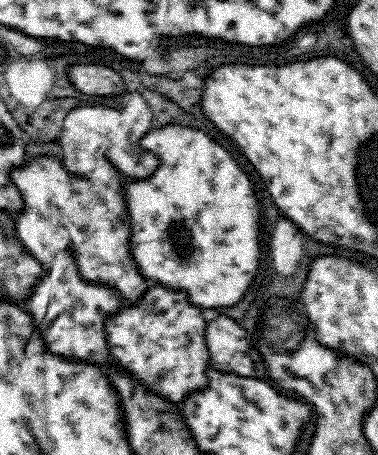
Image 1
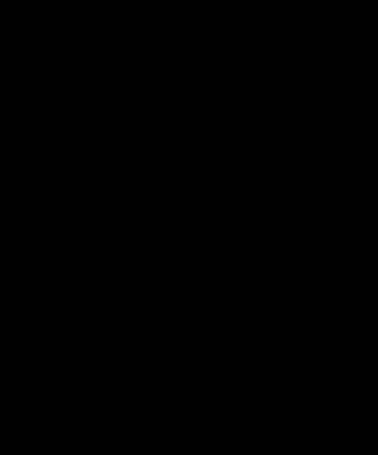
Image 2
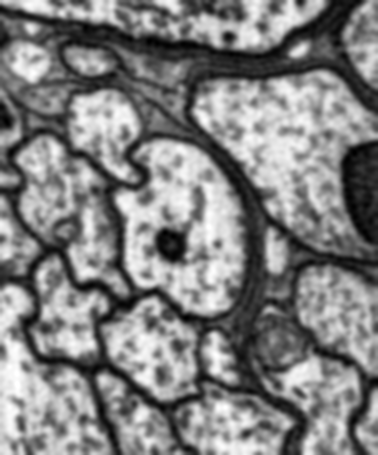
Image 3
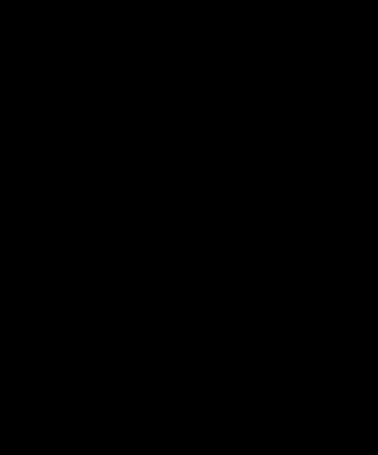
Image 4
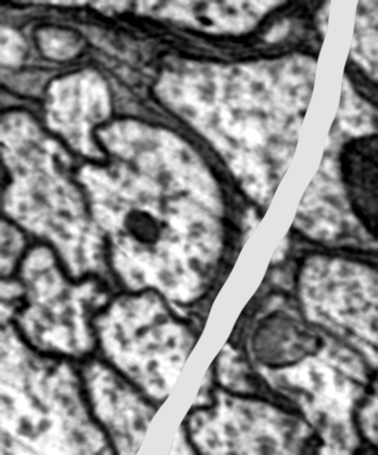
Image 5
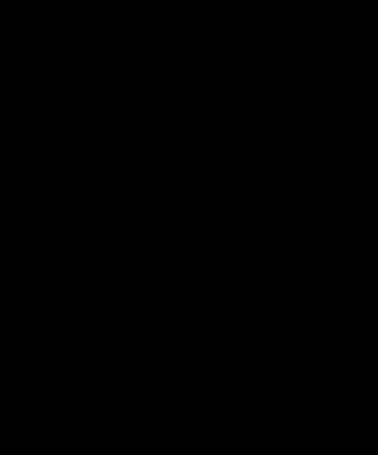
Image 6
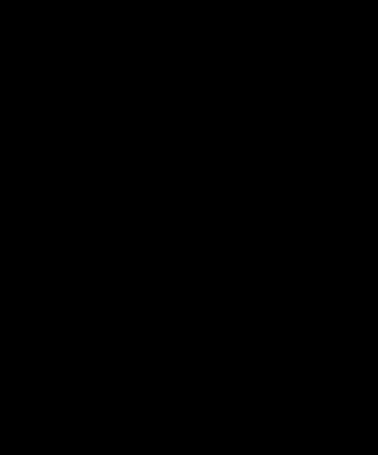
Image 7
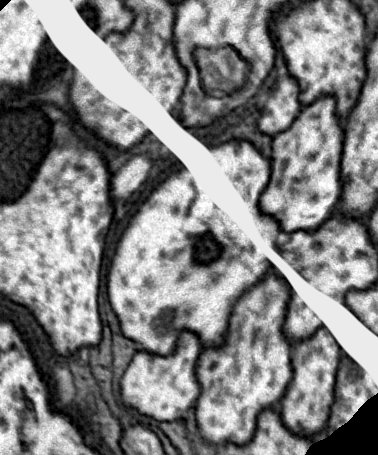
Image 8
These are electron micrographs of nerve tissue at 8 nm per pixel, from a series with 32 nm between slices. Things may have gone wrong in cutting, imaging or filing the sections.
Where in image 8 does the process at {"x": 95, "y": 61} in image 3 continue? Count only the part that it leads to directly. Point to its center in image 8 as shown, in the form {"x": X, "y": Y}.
{"x": 145, "y": 451}

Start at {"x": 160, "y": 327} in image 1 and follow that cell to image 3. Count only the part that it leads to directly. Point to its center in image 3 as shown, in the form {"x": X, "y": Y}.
{"x": 158, "y": 351}

